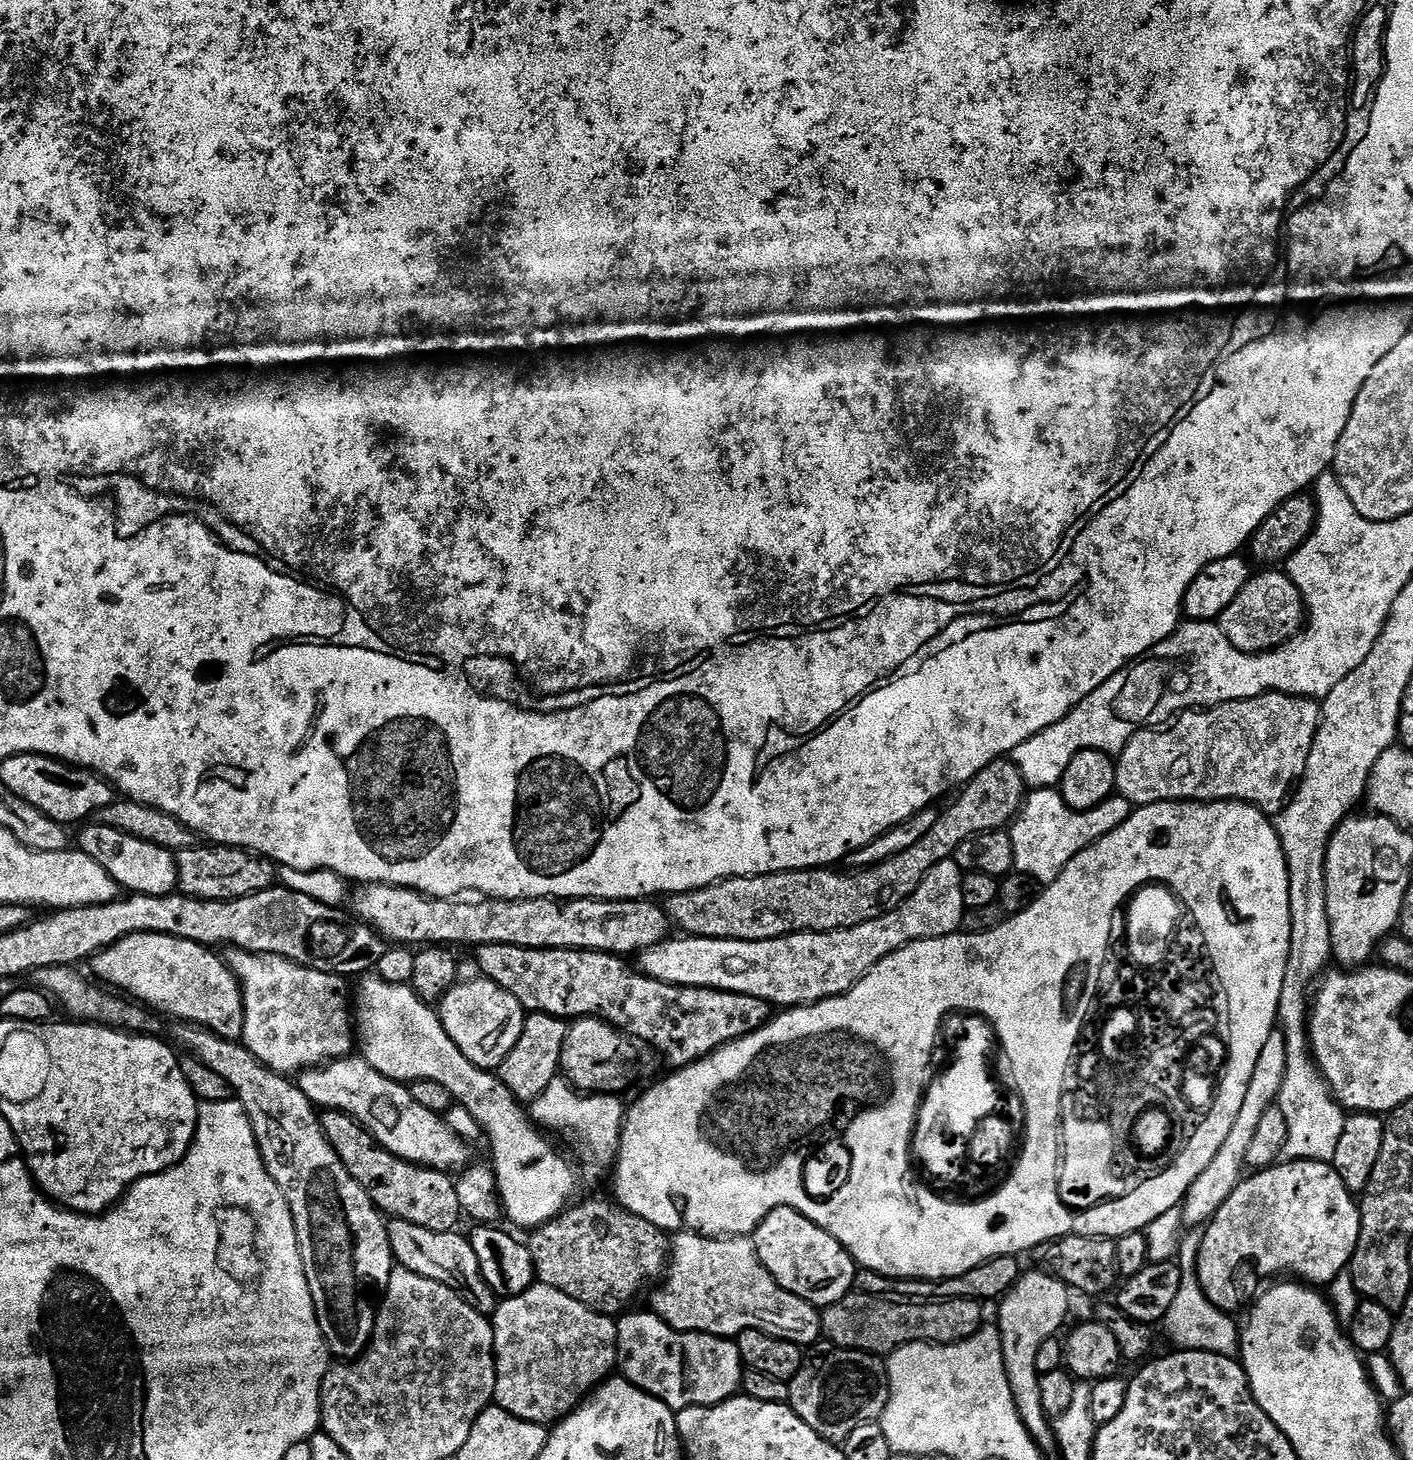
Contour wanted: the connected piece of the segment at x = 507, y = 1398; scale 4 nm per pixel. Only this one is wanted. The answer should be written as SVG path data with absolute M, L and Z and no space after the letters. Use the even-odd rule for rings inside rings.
M533 1283L522 1294L501 1299L490 1319L496 1347L495 1403L526 1422L555 1425L579 1408L589 1393L609 1379L617 1367L616 1320L611 1315L587 1308L582 1302L562 1294L562 1290Z

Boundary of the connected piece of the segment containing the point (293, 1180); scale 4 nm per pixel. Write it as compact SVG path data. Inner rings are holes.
M184 1022L179 1027L176 1036L188 1047L185 1049L206 1066L210 1066L210 1070L222 1074L226 1082L230 1082L233 1093L250 1118L262 1162L290 1206L306 1270L306 1282L314 1298L316 1317L329 1353L340 1362L351 1362L356 1357L363 1356L374 1334L378 1301L388 1287L394 1267L385 1217L372 1204L366 1190L362 1190L362 1186L354 1182L350 1170L342 1166L342 1158L338 1158L334 1146L330 1146L326 1138L324 1127L320 1125L316 1105L310 1102L310 1098L306 1098L306 1094L302 1094L299 1083L292 1081L291 1084L287 1075L267 1068L261 1060L254 1058L254 1054L250 1054L243 1043L222 1038L208 1028L201 1028L199 1024Z

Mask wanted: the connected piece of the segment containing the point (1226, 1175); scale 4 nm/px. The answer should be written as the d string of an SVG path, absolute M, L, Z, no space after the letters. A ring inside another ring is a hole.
M1273 1030L1270 1038L1266 1038L1266 1046L1262 1046L1262 1054L1258 1054L1258 1066L1254 1066L1254 1074L1250 1078L1250 1086L1246 1086L1246 1098L1242 1098L1242 1110L1238 1110L1238 1118L1234 1118L1234 1126L1230 1126L1230 1135L1222 1142L1222 1150L1214 1154L1210 1166L1194 1178L1188 1195L1182 1201L1182 1213L1188 1226L1204 1226L1213 1214L1234 1194L1246 1172L1246 1153L1254 1142L1254 1134L1258 1134L1258 1126L1262 1126L1262 1118L1266 1110L1276 1104L1278 1094L1282 1090L1282 1082L1286 1074L1287 1046L1284 1033ZM1244 1172L1244 1173L1243 1173Z

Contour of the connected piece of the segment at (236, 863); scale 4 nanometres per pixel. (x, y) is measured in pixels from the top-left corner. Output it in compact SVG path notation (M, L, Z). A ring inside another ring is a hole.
M197 846L175 853L178 888L185 896L193 896L196 900L237 900L271 888L277 883L277 865L259 852L227 846L204 847L208 848Z

